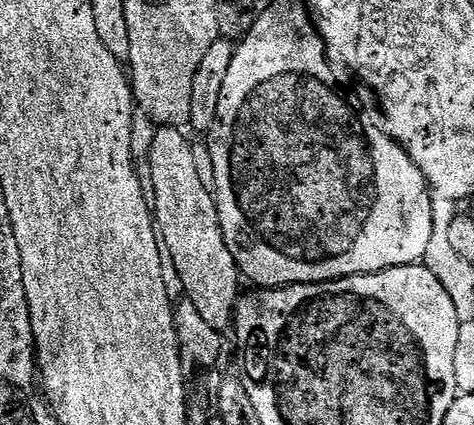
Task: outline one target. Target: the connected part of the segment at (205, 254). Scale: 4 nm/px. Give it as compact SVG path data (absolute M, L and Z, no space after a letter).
M161 127L155 135L155 141L147 158L151 165L152 182L155 183L155 205L151 209L168 250L175 259L176 270L183 279L185 297L195 305L205 322L218 331L225 331L228 325L230 328L234 324L243 278L223 239L214 194L207 187L203 187L203 179L199 179L199 171L195 168L194 142L188 141L181 132L182 130L177 127Z

